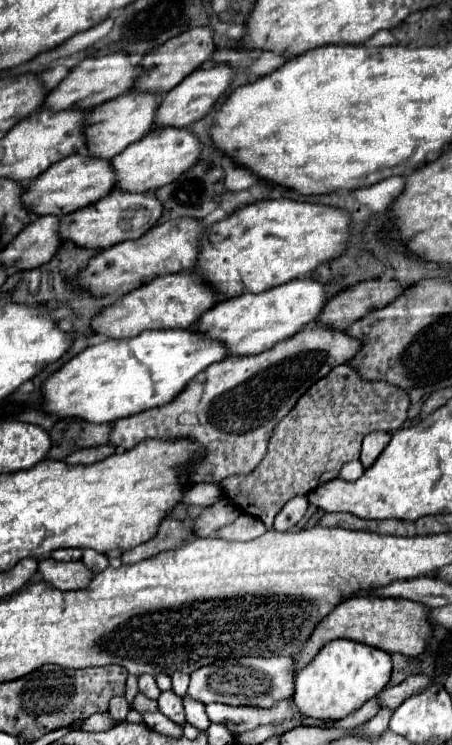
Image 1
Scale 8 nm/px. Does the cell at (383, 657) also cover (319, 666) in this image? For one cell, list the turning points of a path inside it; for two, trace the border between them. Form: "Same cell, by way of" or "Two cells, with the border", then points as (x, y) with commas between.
Same cell, by way of (383, 663), (357, 683)

